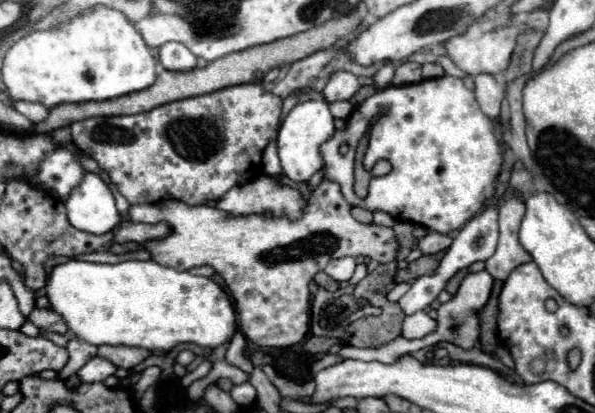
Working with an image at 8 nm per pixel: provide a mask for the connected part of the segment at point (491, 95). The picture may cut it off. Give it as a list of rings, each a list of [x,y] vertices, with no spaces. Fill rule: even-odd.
[[[479,74],[475,78],[475,98],[485,116],[497,120],[501,112],[501,100],[505,98],[503,84],[489,74]]]

